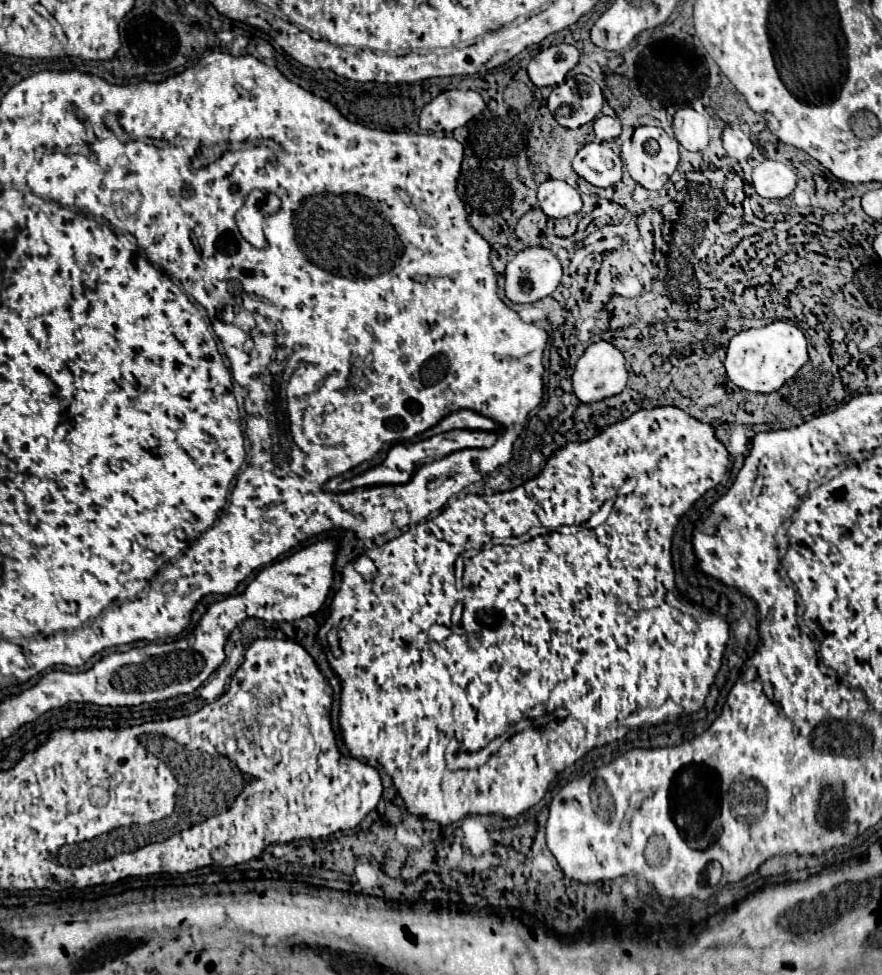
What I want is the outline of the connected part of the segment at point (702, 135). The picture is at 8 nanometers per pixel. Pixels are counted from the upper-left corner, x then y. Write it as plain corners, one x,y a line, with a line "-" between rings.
691,107
679,109
673,117
673,135
687,151
703,151
709,143
707,117

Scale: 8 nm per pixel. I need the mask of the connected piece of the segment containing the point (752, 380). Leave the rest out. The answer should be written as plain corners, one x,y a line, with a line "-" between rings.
775,321
761,329
749,329
737,333
729,347
725,369
731,383
739,389
753,391
753,393
773,393
777,391
787,379
791,379
807,361
807,339
803,331
787,321

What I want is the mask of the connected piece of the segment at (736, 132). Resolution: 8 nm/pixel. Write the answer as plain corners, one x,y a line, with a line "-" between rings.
725,127
723,131
723,147
727,151
729,157
735,159
747,159
753,151
753,143
749,139
749,135
745,135
745,131
741,127

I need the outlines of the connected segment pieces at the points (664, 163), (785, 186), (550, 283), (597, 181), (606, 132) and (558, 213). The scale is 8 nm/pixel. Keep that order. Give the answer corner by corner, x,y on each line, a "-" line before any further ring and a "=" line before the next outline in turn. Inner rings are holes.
637,127
631,141
631,151
625,155
629,175
645,189
661,189
675,173
679,163
679,143
661,127
=
763,161
753,169
753,187
765,199
785,199
795,191
797,175
781,161
=
545,249
519,251
505,271
505,295
513,303
535,303
551,295
561,283
561,265
=
587,143
573,159
579,177
597,187
611,187
621,179
621,157
605,143
=
597,117
595,119
595,135
599,141
609,141
619,137
621,123
615,117
=
549,179
549,181
541,183
537,189
537,199
539,199
543,213
547,217
555,217
555,219
573,215
581,209
579,193
565,181

